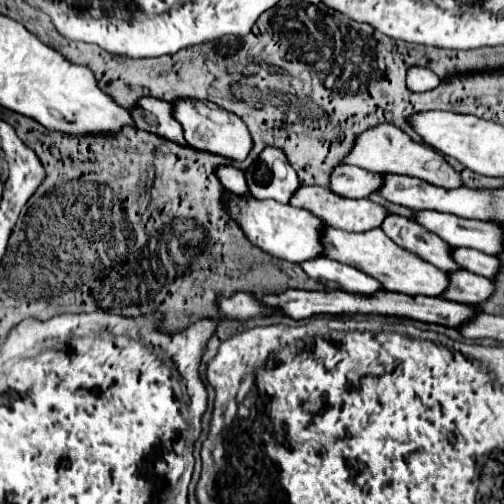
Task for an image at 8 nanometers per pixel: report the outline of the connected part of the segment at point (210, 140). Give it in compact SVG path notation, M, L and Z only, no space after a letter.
M175 101L173 107L175 107L175 117L183 125L185 139L191 147L213 153L213 155L221 155L231 161L245 161L245 157L253 149L253 137L251 137L247 125L237 115L227 113L225 109L219 109L217 105L213 105L213 111L209 111L209 115L201 115L199 111L195 111L195 107L189 101L187 103Z

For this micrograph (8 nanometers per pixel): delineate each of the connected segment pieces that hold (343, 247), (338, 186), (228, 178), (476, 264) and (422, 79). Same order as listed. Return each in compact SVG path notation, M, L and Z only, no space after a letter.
M329 227L327 245L331 245L331 249L327 249L327 257L357 267L363 273L371 273L377 281L381 281L381 285L385 285L387 291L407 295L427 295L427 297L441 297L447 291L449 275L445 271L423 261L415 253L399 247L381 229L371 229L367 233L347 233Z
M339 165L331 175L331 191L343 197L369 197L383 187L383 175L353 165Z
M227 165L227 167L221 167L219 169L219 179L223 181L223 187L229 191L229 193L235 193L239 197L247 197L249 195L249 187L245 183L245 175L243 171Z
M467 247L453 249L453 257L463 269L477 273L477 275L483 275L483 277L489 277L491 281L497 277L497 273L501 269L499 257L493 257L493 255L475 251L475 249L467 249Z
M415 67L407 71L407 89L413 93L425 93L431 91L439 85L441 81L435 77L435 73L431 73L429 69L423 67Z

